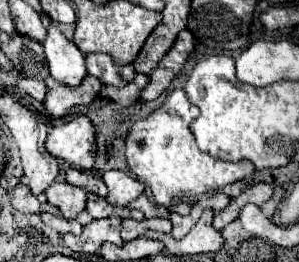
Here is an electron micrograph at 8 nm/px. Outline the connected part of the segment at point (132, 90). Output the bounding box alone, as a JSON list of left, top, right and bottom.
[101,75,149,107]

